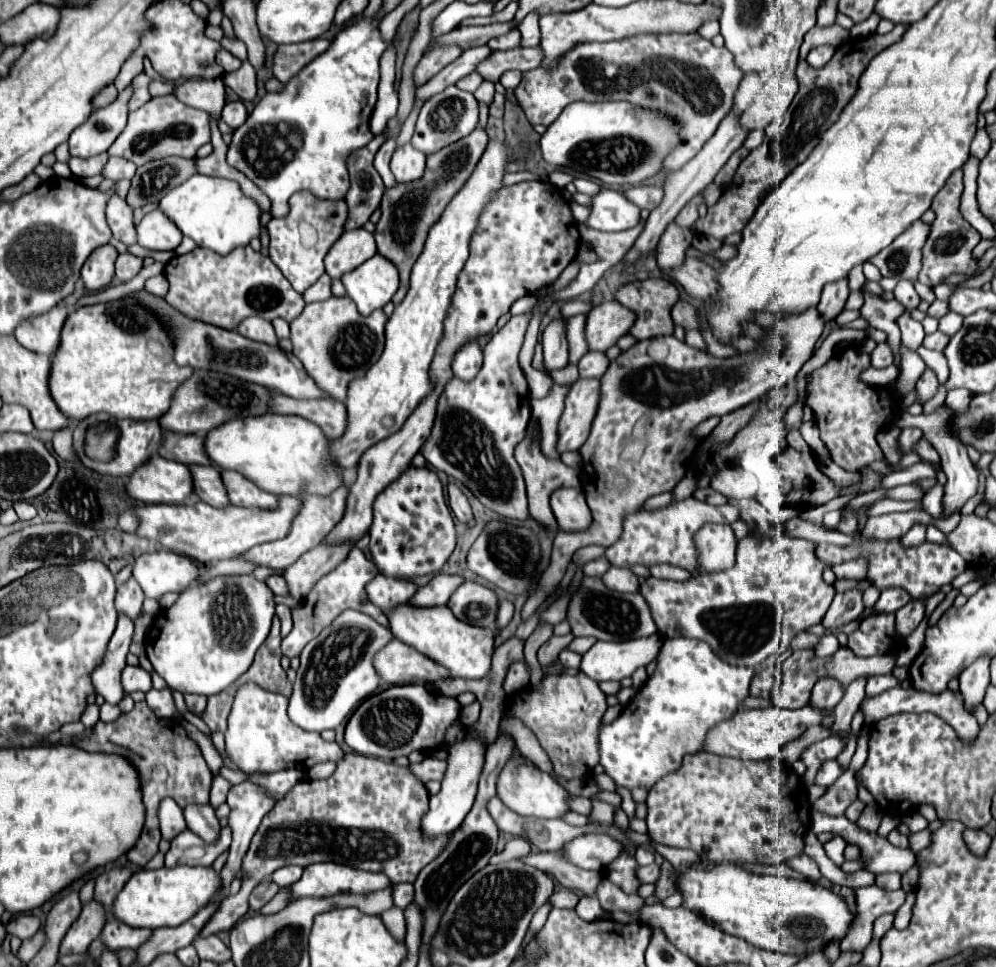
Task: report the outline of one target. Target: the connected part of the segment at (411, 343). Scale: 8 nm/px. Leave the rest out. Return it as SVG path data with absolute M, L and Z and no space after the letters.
M490 141L472 177L454 195L440 221L430 229L424 251L414 263L410 289L386 323L386 347L382 357L370 367L370 371L362 379L354 379L348 385L346 433L338 441L330 441L330 457L338 461L340 469L356 469L362 453L378 441L386 439L388 435L394 435L410 417L410 413L418 407L420 399L424 399L432 391L430 363L436 345L444 333L442 323L448 313L452 293L456 289L456 277L468 259L468 243L478 225L478 215L492 199L492 195L502 189L504 169L504 143Z

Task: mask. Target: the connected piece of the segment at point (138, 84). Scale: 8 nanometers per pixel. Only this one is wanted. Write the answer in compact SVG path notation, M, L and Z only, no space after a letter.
M140 73L140 75L132 81L134 95L132 95L132 97L130 97L130 101L128 101L128 111L136 111L136 109L138 109L138 107L142 107L146 101L150 101L148 83L150 83L150 77L148 77L146 73Z

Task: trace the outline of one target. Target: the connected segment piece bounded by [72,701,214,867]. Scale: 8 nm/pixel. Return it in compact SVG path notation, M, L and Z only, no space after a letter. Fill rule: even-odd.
M146 701L136 703L130 713L122 713L116 721L104 723L98 721L92 727L92 733L84 735L82 739L74 737L72 745L82 747L86 751L106 751L110 753L110 747L124 747L132 751L134 755L142 757L148 763L148 777L142 777L142 793L144 793L144 805L146 805L146 823L142 829L142 835L136 843L134 849L128 851L128 861L134 863L136 867L144 867L156 853L158 853L158 843L160 843L160 829L158 829L158 801L162 797L172 797L180 807L192 805L192 803L208 803L208 793L210 793L210 783L212 783L212 771L208 769L200 747L196 741L188 737L184 727L174 721L174 719L158 719Z

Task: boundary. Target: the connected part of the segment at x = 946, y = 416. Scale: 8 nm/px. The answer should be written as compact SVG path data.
M942 405L936 413L932 415L918 415L913 416L907 412L902 412L896 418L896 425L900 429L904 427L920 427L924 431L924 437L936 447L936 451L940 453L940 465L942 465L942 471L946 473L948 481L944 485L944 517L950 517L954 513L960 513L960 509L964 507L964 503L976 493L976 487L978 487L978 473L972 465L972 461L968 459L968 453L966 453L966 447L960 443L960 439L950 431L950 419L952 419L952 413L946 405Z

